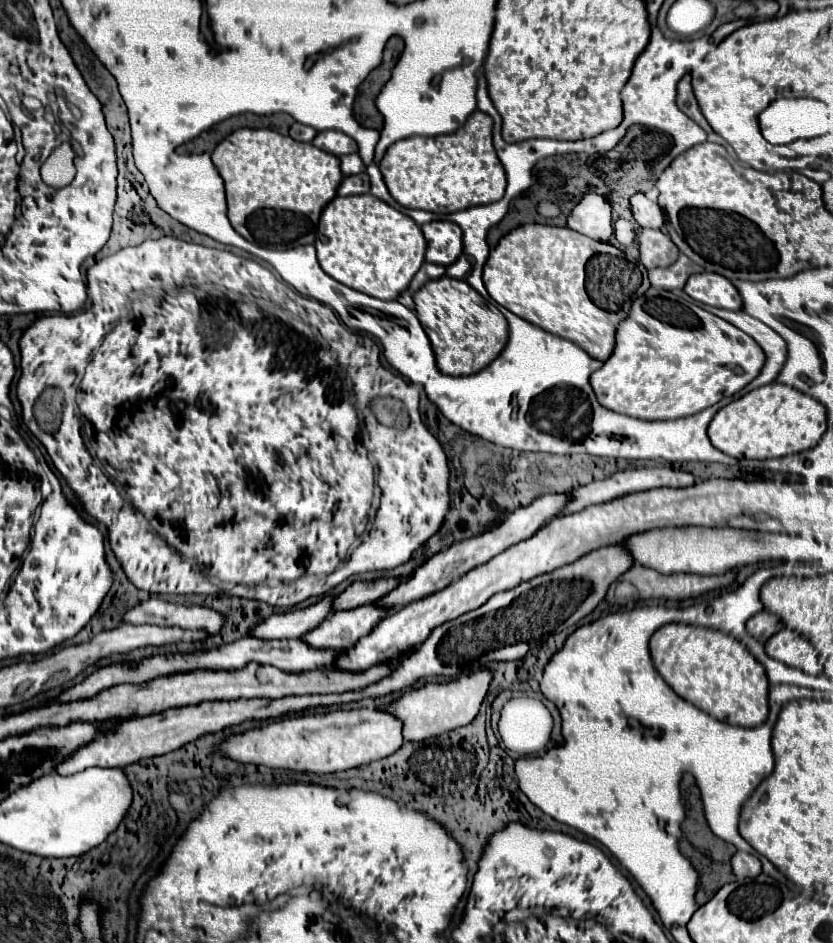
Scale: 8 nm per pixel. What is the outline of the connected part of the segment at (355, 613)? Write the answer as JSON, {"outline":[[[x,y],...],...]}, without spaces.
{"outline":[[[363,605],[347,611],[331,613],[319,627],[303,635],[303,641],[319,649],[351,649],[361,637],[369,635],[373,627],[391,611],[387,607]]]}

